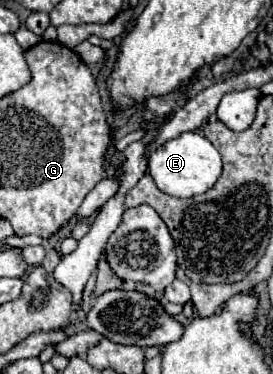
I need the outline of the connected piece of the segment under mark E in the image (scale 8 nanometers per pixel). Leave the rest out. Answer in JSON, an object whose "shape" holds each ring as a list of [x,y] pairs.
{"shape":[[[183,132],[181,136],[167,140],[149,156],[149,174],[161,192],[177,198],[191,198],[203,194],[217,182],[221,176],[221,156],[203,134]]]}

